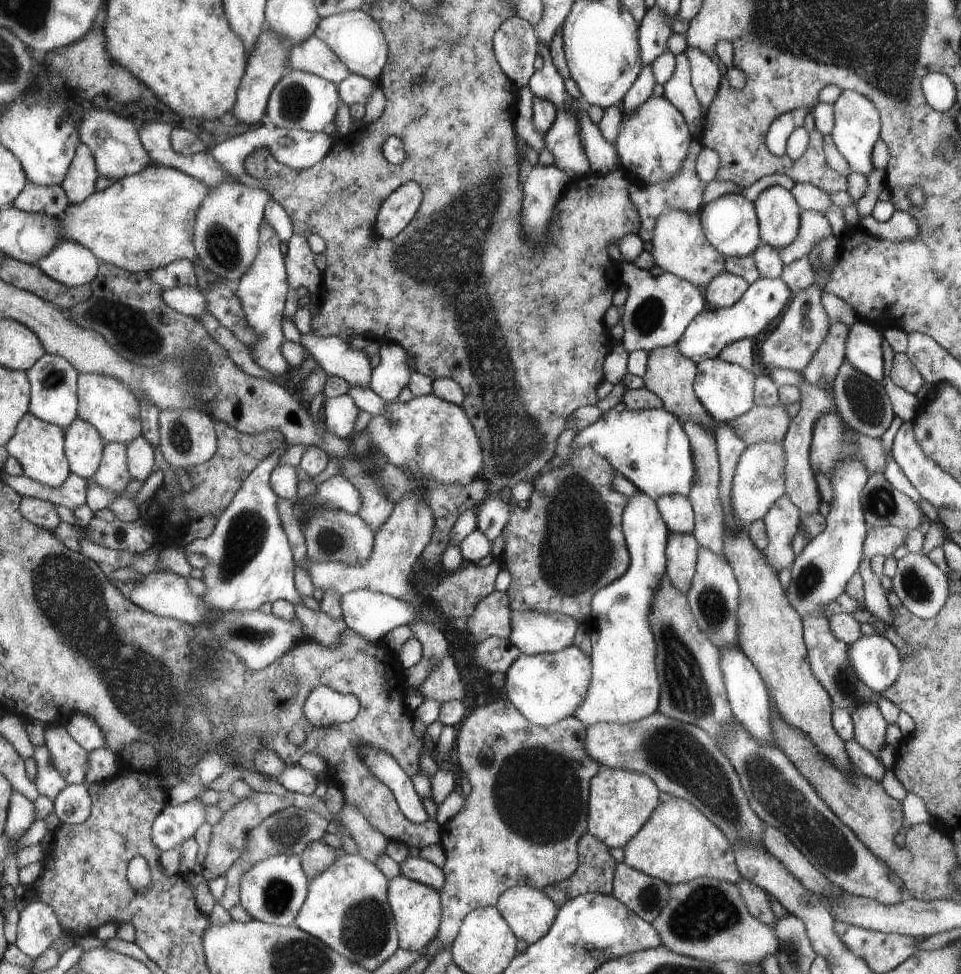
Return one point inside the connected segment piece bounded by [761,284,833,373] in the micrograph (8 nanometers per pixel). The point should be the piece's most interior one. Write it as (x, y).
(794, 343)

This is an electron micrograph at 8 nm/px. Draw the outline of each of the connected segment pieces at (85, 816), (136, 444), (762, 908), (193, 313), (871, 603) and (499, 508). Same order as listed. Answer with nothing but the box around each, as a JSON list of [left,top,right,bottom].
[[54,783,94,824],[128,435,156,482],[736,877,777,926],[161,287,208,319],[860,558,892,626],[476,488,510,545]]

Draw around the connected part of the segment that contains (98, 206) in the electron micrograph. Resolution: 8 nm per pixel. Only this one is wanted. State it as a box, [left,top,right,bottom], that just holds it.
[60,165,209,273]

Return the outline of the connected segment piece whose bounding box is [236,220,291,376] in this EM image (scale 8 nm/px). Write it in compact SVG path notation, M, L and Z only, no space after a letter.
M264 220L261 226L261 253L254 261L253 268L244 278L241 278L238 282L238 288L236 288L236 296L244 308L246 320L250 324L250 328L258 334L258 342L250 348L252 360L272 376L281 376L288 372L291 367L289 360L285 358L282 351L282 345L286 341L282 332L282 316L288 290L290 290L284 249L285 245L278 238L278 234Z

